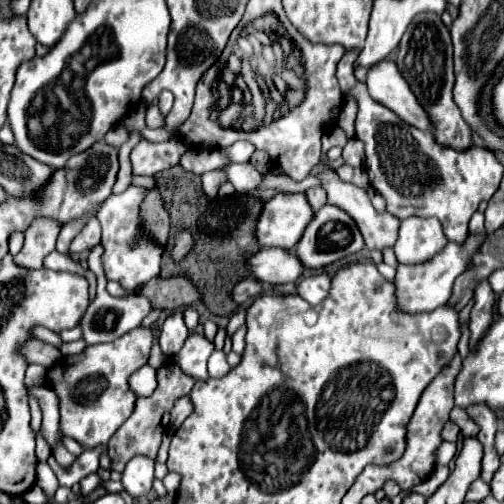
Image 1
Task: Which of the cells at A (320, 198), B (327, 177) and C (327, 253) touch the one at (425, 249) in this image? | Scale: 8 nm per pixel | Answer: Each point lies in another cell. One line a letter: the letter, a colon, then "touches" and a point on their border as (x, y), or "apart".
A: apart
B: touches (398, 234)
C: apart

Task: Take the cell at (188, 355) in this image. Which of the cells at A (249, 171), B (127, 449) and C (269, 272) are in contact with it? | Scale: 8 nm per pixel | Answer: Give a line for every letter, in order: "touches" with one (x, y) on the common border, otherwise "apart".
A: apart
B: touches (182, 370)
C: apart

